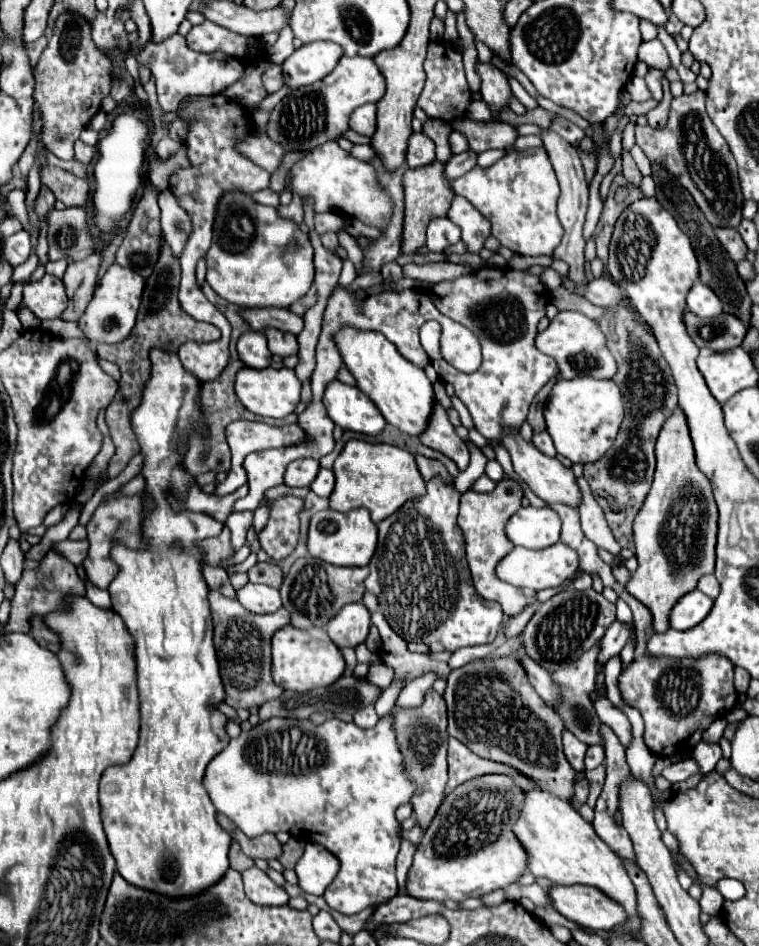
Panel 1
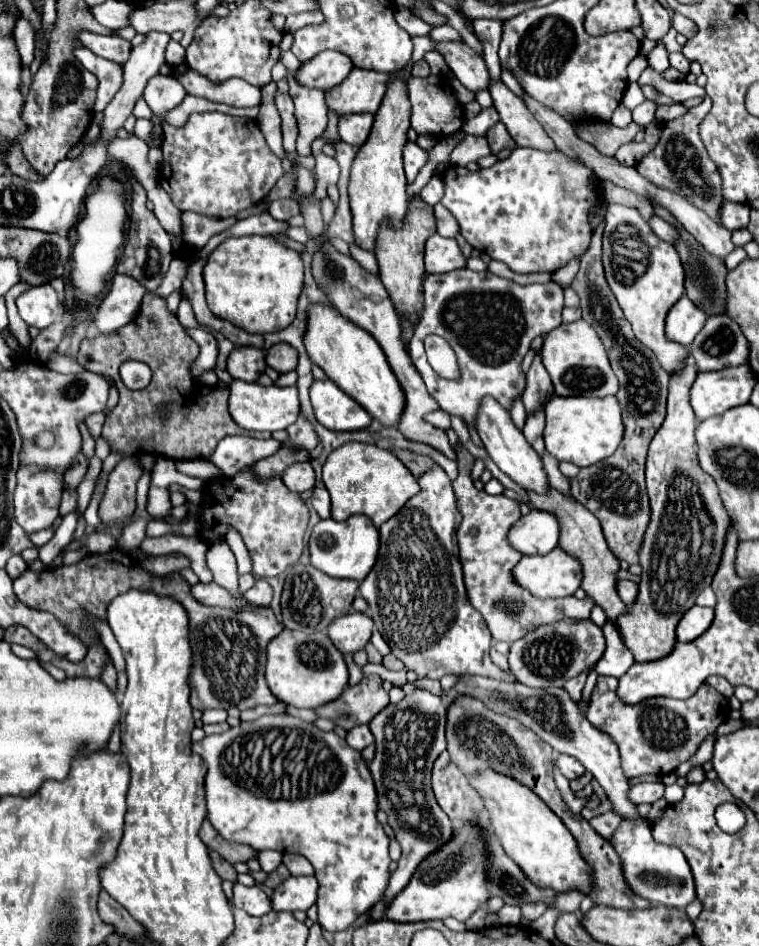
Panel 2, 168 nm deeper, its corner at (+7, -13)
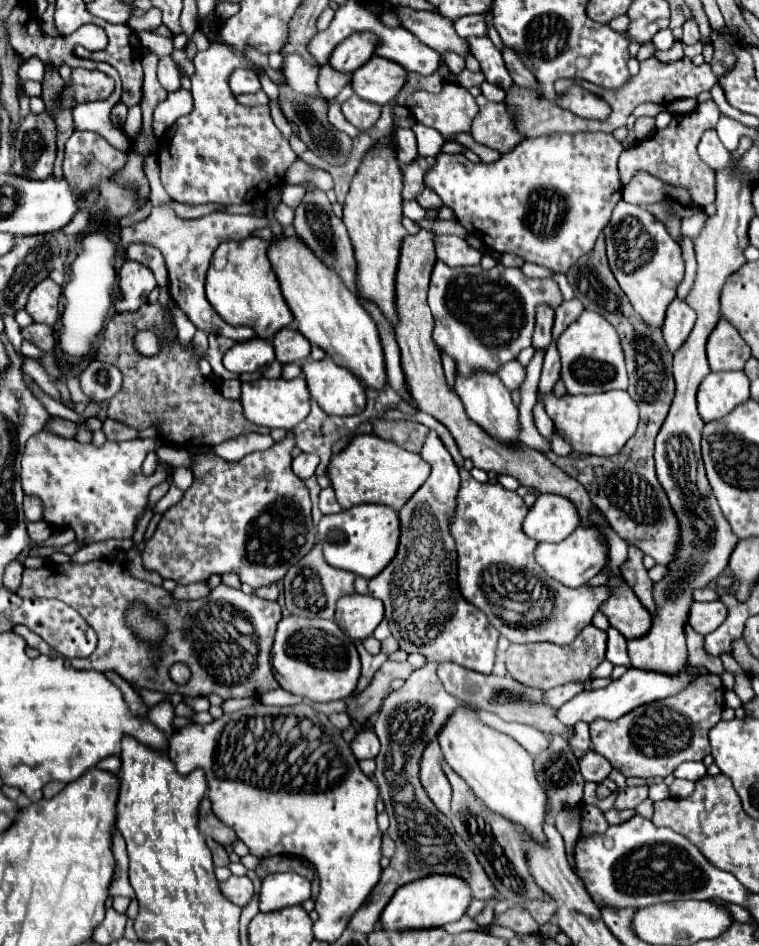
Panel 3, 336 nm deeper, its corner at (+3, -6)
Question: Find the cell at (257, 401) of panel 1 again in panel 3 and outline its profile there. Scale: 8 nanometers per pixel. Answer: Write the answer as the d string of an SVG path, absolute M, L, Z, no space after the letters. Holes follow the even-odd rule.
M295 377L291 381L285 379L257 379L251 383L243 383L241 385L241 403L243 403L243 411L247 415L247 419L251 423L269 427L269 429L293 429L297 423L301 423L309 411L311 411L311 403L309 403L309 389L303 377Z

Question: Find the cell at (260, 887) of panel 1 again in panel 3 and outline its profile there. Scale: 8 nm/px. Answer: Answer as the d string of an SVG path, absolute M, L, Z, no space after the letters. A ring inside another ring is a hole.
M231 875L227 881L221 881L219 883L219 889L221 893L235 905L243 907L249 903L249 899L253 897L253 883L249 881L249 877L237 877L237 875Z

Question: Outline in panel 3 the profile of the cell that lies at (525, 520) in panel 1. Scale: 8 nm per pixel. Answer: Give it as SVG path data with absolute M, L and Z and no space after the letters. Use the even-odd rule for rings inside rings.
M543 493L529 509L523 531L539 543L559 543L569 537L579 527L579 523L581 519L577 507L567 497Z

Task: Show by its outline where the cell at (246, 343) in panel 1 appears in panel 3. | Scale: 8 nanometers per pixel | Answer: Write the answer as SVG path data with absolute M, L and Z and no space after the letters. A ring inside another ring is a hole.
M253 337L243 343L235 343L225 355L223 355L223 365L231 373L253 373L259 371L267 365L271 365L275 359L273 347L269 341Z

